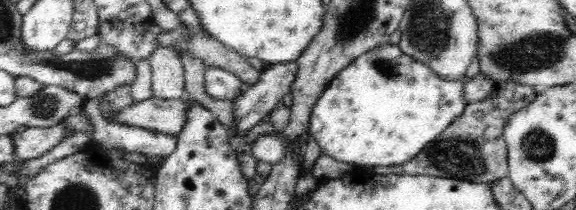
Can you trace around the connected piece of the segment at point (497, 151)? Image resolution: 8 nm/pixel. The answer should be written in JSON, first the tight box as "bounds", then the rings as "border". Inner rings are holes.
{"bounds":[373,82,538,184],"border":[[[516,82],[496,84],[488,97],[485,97],[482,101],[466,105],[464,111],[440,135],[428,142],[428,145],[425,145],[424,149],[416,157],[404,161],[402,165],[398,166],[398,169],[388,167],[388,169],[373,169],[373,171],[376,171],[378,175],[397,174],[398,172],[400,174],[412,174],[413,176],[424,174],[430,177],[456,178],[458,181],[483,184],[502,179],[508,173],[507,145],[503,136],[503,127],[513,113],[519,112],[520,109],[532,103],[538,92],[537,88]]]}

